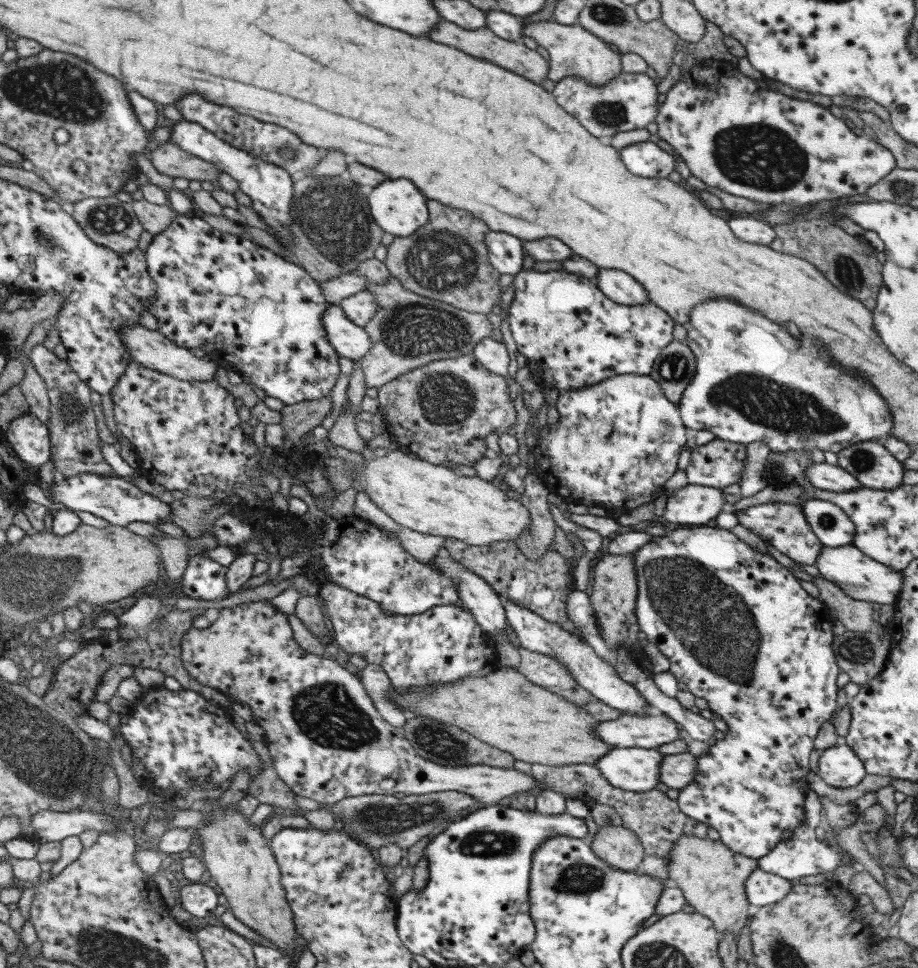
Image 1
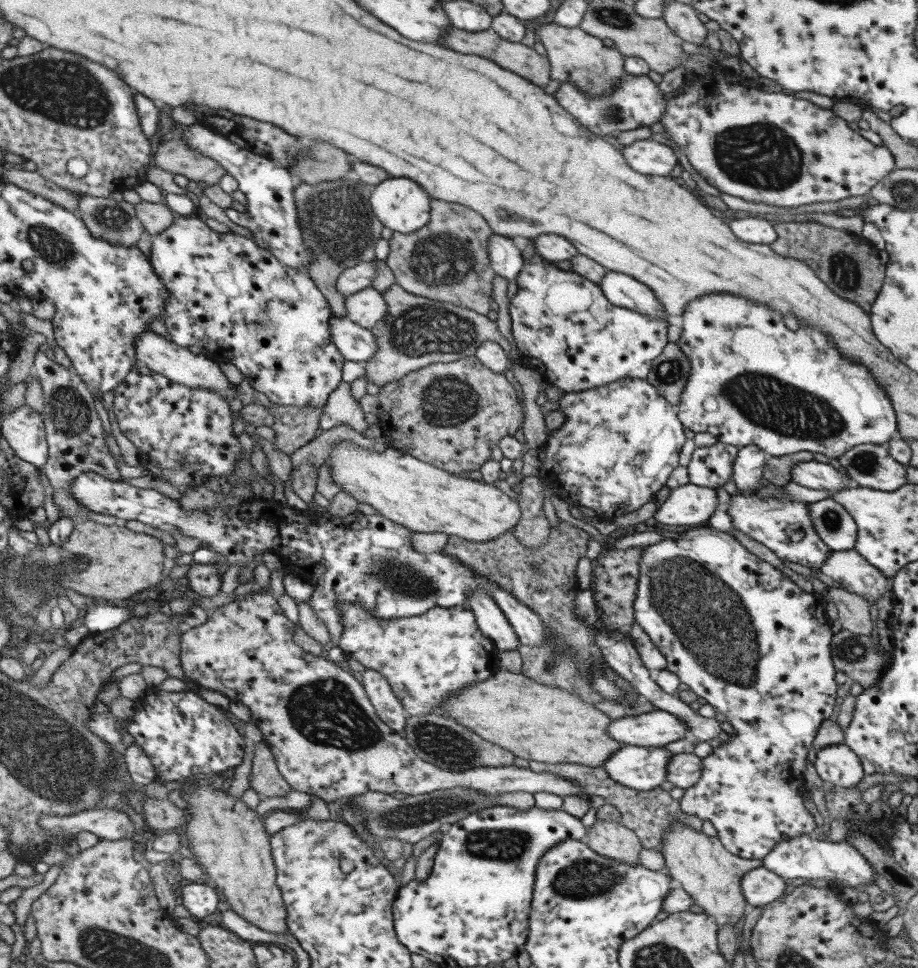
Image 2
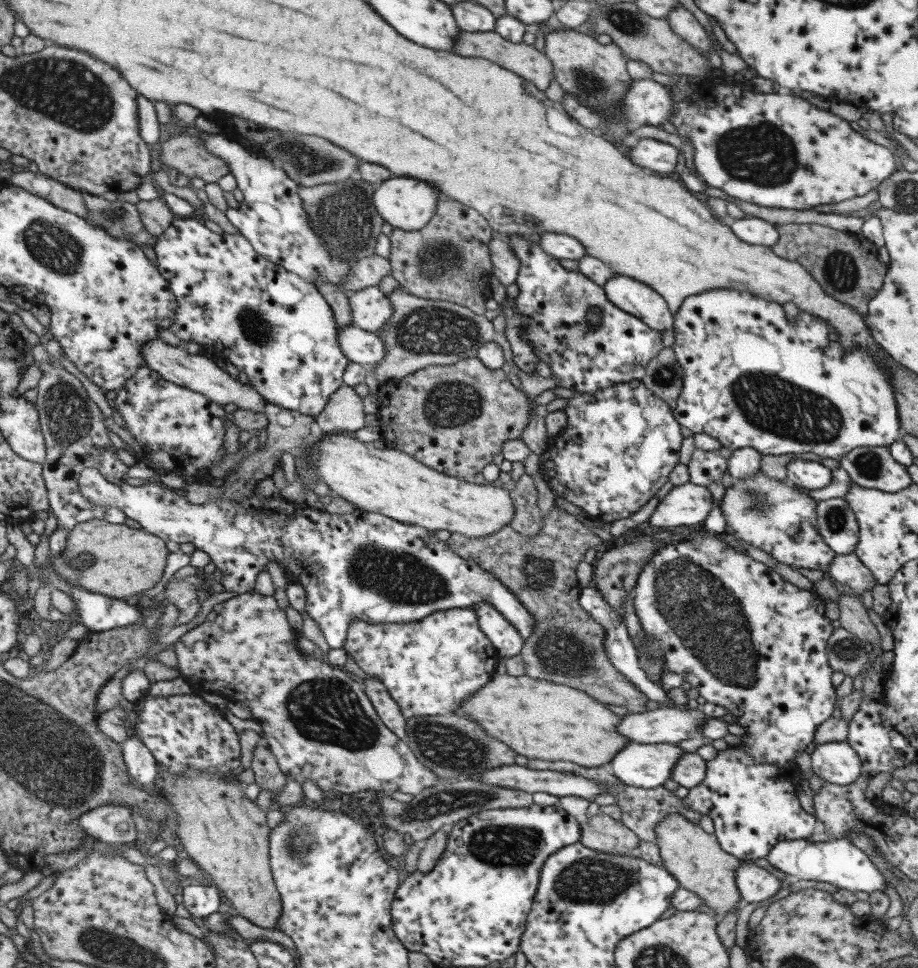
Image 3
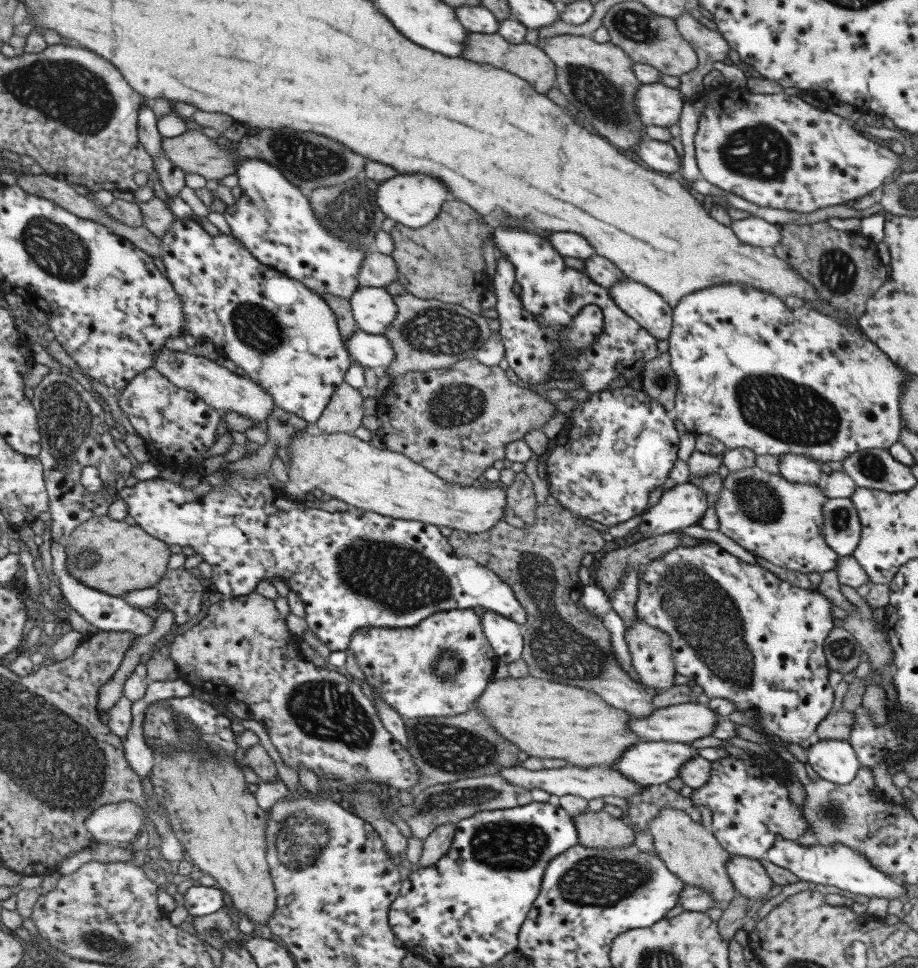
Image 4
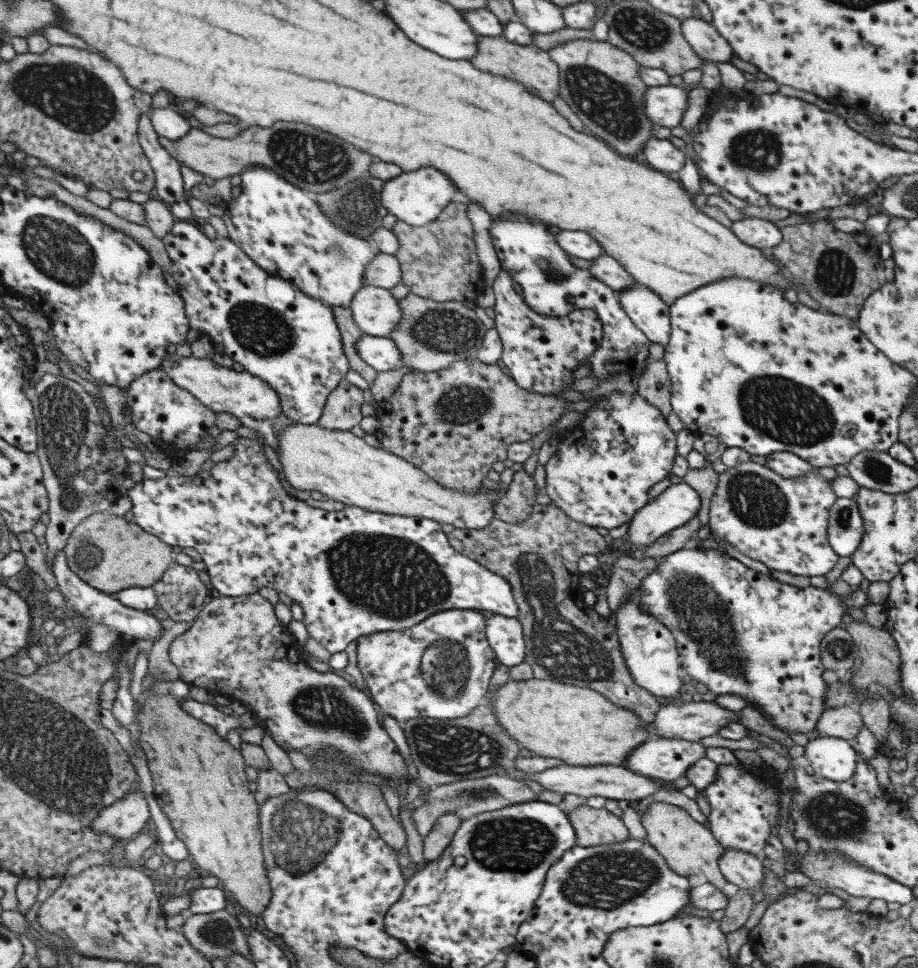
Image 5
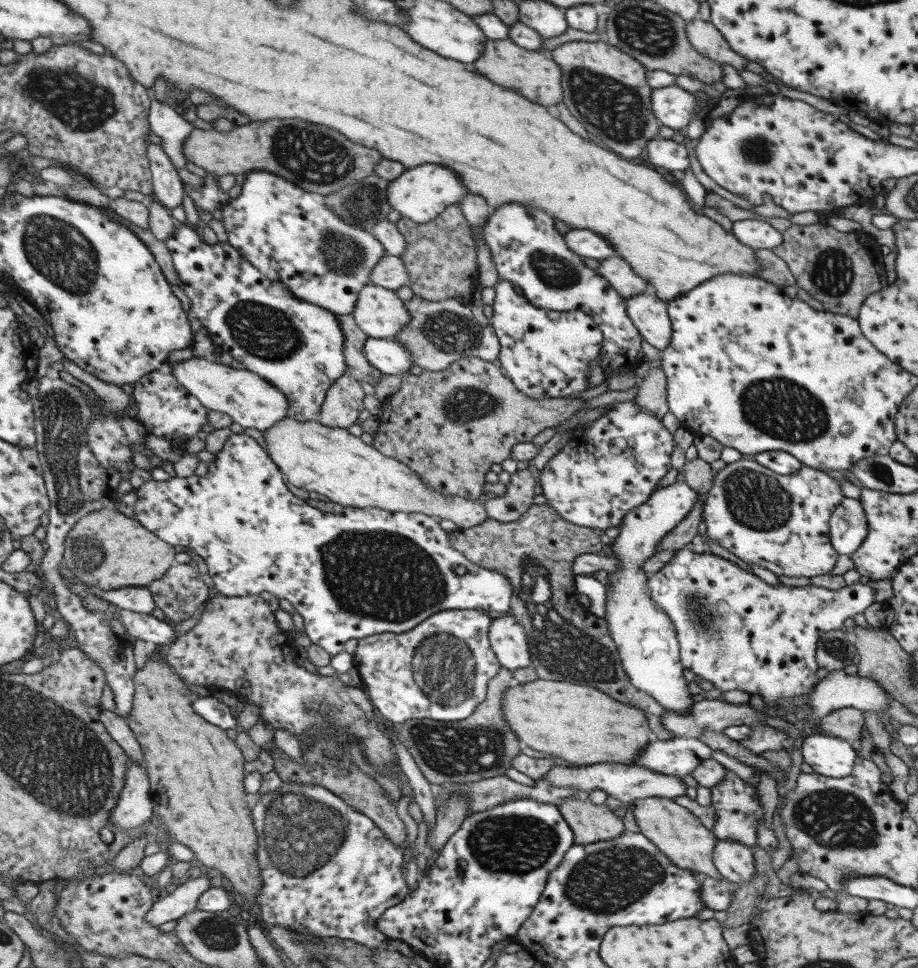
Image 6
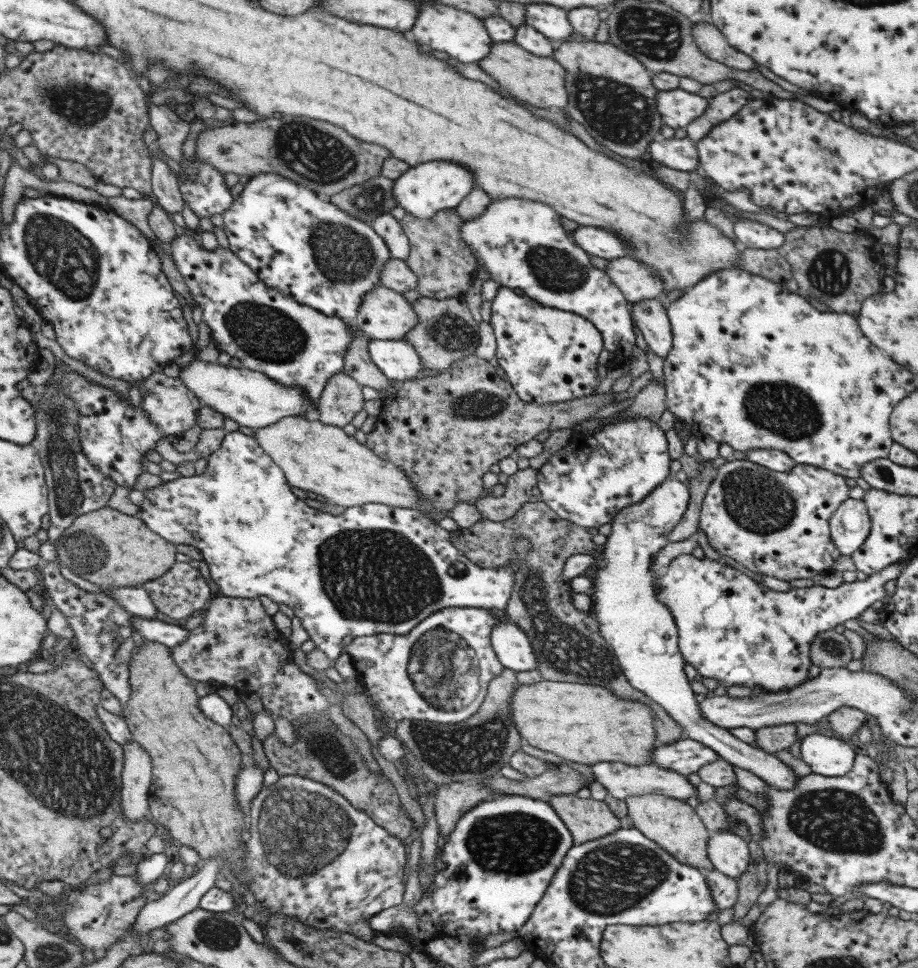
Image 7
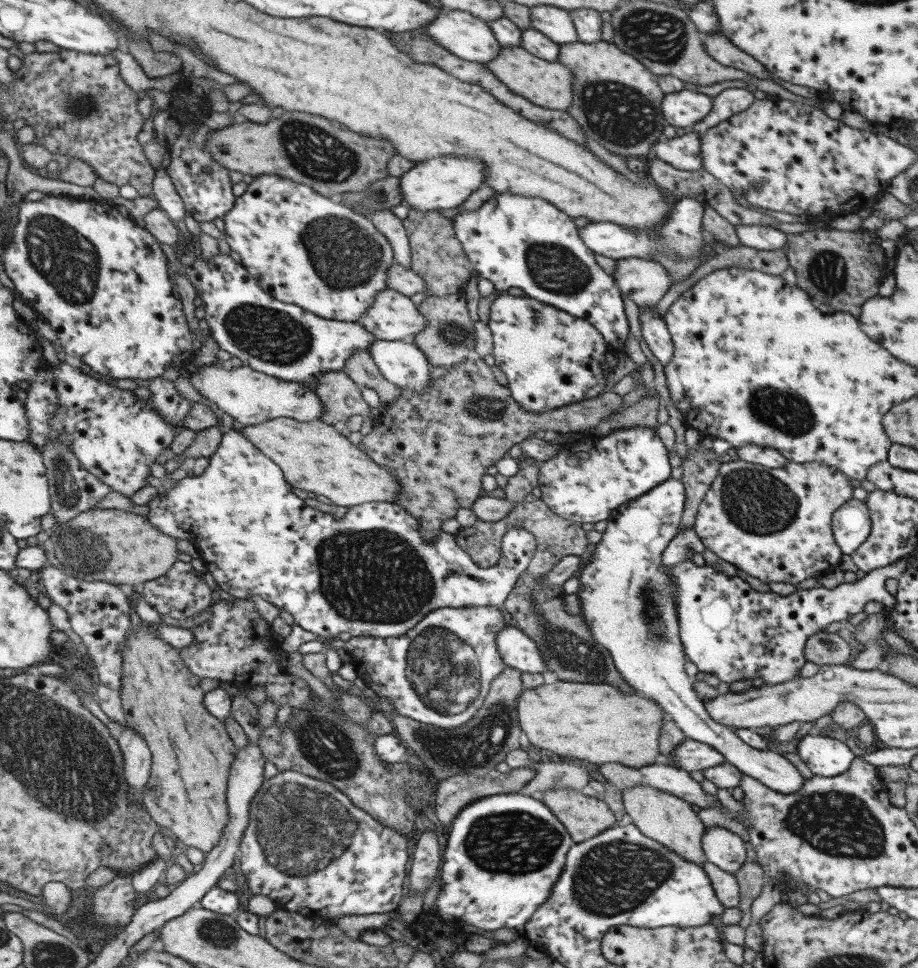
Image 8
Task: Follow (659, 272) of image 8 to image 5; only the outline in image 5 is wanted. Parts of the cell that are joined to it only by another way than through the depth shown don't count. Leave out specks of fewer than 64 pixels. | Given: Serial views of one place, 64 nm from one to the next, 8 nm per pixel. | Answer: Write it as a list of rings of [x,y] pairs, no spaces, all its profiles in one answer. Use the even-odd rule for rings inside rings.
[[[606,254],[595,258],[589,271],[593,273],[594,278],[601,280],[616,292],[638,285],[615,258]]]

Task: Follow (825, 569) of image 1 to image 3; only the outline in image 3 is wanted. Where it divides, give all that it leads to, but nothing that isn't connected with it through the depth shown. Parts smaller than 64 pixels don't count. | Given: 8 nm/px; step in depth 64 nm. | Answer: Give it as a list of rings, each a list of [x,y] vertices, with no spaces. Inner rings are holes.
[[[855,553],[838,554],[827,568],[835,581],[858,592],[871,591],[878,585],[872,571],[858,560]]]

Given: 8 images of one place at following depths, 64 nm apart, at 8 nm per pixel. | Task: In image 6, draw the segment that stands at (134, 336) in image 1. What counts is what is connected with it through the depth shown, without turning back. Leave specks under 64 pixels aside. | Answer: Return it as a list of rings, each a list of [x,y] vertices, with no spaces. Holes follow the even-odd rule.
[[[194,356],[184,361],[168,361],[166,367],[171,367],[174,378],[207,410],[226,413],[233,418],[233,422],[240,424],[244,429],[257,428],[266,431],[289,412],[289,400],[285,393],[255,372],[222,365],[215,358]]]

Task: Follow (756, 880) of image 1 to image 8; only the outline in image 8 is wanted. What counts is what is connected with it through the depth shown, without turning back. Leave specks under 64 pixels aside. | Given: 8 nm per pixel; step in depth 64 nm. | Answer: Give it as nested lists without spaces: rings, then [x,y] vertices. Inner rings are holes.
[[[721,826],[707,827],[702,846],[707,860],[730,874],[740,870],[747,857],[747,842]]]

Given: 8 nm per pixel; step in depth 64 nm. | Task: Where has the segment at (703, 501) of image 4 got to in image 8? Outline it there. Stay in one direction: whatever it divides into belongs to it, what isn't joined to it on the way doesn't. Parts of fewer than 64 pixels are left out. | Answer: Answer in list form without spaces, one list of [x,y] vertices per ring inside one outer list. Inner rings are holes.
[[[671,477],[646,494],[629,500],[612,511],[600,543],[592,546],[585,558],[586,564],[583,564],[582,569],[578,572],[580,589],[578,589],[578,593],[574,594],[580,598],[582,603],[580,616],[590,625],[591,636],[610,652],[612,662],[622,678],[641,696],[658,703],[663,712],[670,715],[678,728],[682,730],[686,739],[709,744],[721,752],[728,763],[733,764],[748,776],[759,780],[774,792],[784,795],[798,792],[805,781],[798,769],[780,752],[748,746],[730,728],[712,720],[703,705],[704,702],[692,687],[694,679],[688,677],[684,671],[687,657],[681,643],[677,608],[674,601],[676,581],[668,572],[660,571],[660,566],[662,566],[662,552],[665,552],[668,544],[680,530],[686,497],[682,481]]]

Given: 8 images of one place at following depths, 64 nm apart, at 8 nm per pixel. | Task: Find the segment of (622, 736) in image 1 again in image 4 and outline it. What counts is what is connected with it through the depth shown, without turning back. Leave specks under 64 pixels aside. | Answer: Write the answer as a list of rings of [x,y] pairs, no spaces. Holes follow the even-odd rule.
[[[679,703],[671,706],[654,709],[646,718],[632,716],[629,720],[629,729],[637,734],[642,741],[668,740],[680,743],[692,743],[698,738],[708,736],[713,731],[713,726],[723,720],[708,706],[701,703]]]

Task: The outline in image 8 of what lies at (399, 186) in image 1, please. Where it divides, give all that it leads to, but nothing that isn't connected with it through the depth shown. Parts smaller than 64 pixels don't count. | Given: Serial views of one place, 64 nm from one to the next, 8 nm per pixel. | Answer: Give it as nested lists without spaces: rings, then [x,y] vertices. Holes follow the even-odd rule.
[[[440,156],[440,158],[416,163],[411,170],[400,177],[401,202],[410,210],[418,212],[456,208],[482,184],[484,170],[486,168],[478,160],[452,158],[452,156]]]

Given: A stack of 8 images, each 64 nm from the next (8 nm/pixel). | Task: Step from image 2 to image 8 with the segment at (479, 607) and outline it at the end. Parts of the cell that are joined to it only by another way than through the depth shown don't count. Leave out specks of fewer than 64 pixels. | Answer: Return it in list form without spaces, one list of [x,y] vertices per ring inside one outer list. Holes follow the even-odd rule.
[[[510,622],[497,632],[495,641],[498,653],[506,667],[518,669],[522,673],[548,671],[536,643]]]

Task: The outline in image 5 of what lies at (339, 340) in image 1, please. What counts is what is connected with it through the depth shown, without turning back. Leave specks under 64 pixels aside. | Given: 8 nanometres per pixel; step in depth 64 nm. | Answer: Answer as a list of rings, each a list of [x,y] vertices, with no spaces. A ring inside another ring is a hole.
[[[360,336],[356,348],[360,358],[378,372],[404,366],[397,344],[390,337]]]

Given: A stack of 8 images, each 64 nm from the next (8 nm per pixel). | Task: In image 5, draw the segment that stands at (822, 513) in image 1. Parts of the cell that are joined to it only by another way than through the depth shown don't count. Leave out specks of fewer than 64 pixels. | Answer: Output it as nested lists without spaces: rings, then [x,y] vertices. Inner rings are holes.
[[[840,498],[833,502],[828,516],[828,543],[839,557],[851,557],[856,552],[864,536],[864,520],[854,498]]]

